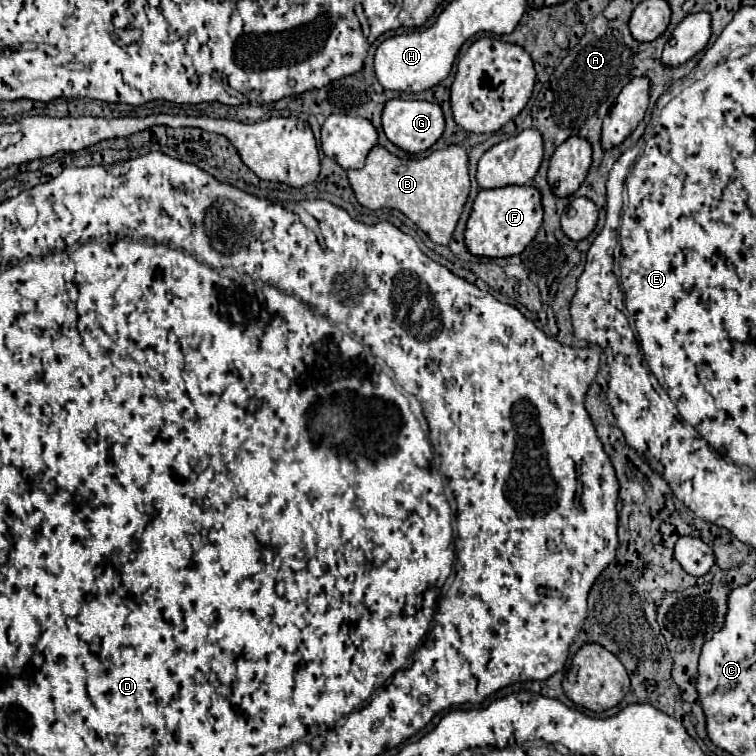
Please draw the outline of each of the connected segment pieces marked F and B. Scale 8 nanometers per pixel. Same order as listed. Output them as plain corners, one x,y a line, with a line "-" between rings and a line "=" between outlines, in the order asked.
499,187
479,191
473,203
473,211
467,221
465,229
465,245
471,255
475,257
511,257
523,253
523,249
533,241
541,227
543,209
541,209
541,195
535,187
=
375,145
367,155
365,167
359,171
347,171
347,179
359,205
373,211
399,209
421,231
425,231
433,243
447,245
469,195
467,151
461,145
451,145
433,151
425,159
399,159

